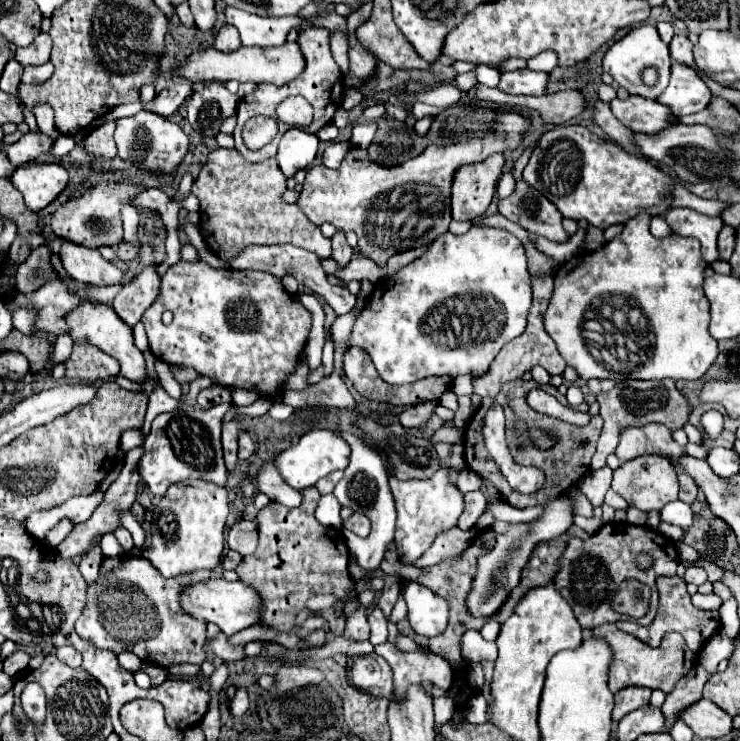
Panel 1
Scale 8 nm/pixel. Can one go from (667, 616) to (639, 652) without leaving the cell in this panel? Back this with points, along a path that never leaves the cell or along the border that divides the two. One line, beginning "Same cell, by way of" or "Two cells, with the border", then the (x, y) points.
Two cells, with the border (616, 623), (620, 630), (635, 636), (644, 644), (654, 648), (660, 647), (663, 639), (669, 633), (680, 633), (685, 638), (689, 651), (698, 654)

